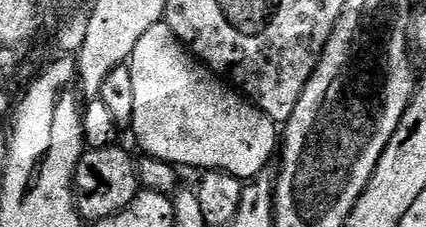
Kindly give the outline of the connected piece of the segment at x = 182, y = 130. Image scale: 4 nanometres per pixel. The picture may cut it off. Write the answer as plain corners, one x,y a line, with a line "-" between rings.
167,23
152,25
136,41
128,66
136,93
132,132
149,158
163,159
179,168
226,171
243,181
253,180
267,170
280,143
274,120
191,55

